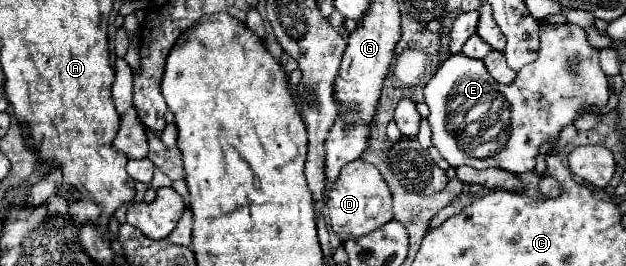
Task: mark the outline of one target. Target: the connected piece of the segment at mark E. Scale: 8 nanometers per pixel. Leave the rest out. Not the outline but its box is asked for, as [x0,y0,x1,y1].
[424,21,610,173]

